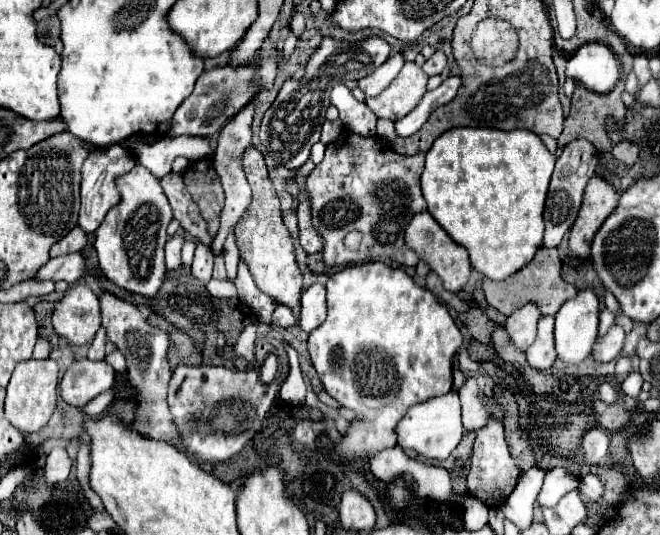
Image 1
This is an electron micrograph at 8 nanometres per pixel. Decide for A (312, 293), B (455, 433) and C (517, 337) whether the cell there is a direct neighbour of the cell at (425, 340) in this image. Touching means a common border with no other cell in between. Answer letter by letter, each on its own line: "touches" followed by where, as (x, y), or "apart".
A: touches (326, 309)
B: touches (412, 406)
C: apart

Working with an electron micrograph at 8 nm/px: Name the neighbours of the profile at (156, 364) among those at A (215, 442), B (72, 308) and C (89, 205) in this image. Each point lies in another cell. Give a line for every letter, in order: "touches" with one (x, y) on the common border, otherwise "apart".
A: touches (170, 412)
B: touches (99, 310)
C: apart

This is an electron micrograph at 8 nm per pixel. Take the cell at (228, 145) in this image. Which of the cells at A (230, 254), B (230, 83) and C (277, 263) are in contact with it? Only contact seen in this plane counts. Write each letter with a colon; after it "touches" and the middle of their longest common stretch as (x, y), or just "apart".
A: touches (224, 242)
B: touches (237, 111)
C: touches (249, 186)

